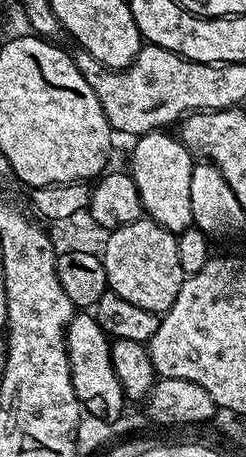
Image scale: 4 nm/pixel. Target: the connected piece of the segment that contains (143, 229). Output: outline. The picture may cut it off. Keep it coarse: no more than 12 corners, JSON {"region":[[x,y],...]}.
{"region":[[144,218],[106,236],[108,289],[160,314],[185,279],[176,233]]}

